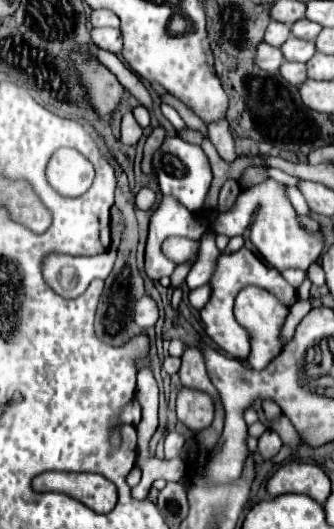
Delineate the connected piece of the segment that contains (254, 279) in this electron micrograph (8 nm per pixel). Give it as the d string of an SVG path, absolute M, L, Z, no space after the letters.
M242 247L240 251L232 253L232 255L220 255L218 259L218 269L212 275L212 297L206 303L206 307L200 311L200 317L204 321L206 333L210 335L210 339L224 351L228 351L230 355L238 357L238 359L246 359L250 353L250 335L248 331L236 321L234 313L232 313L232 305L234 305L234 297L238 293L238 289L242 289L244 285L264 285L264 289L268 289L270 293L276 293L278 301L284 307L294 305L296 301L296 291L294 287L274 269L274 267L266 267L250 249Z

